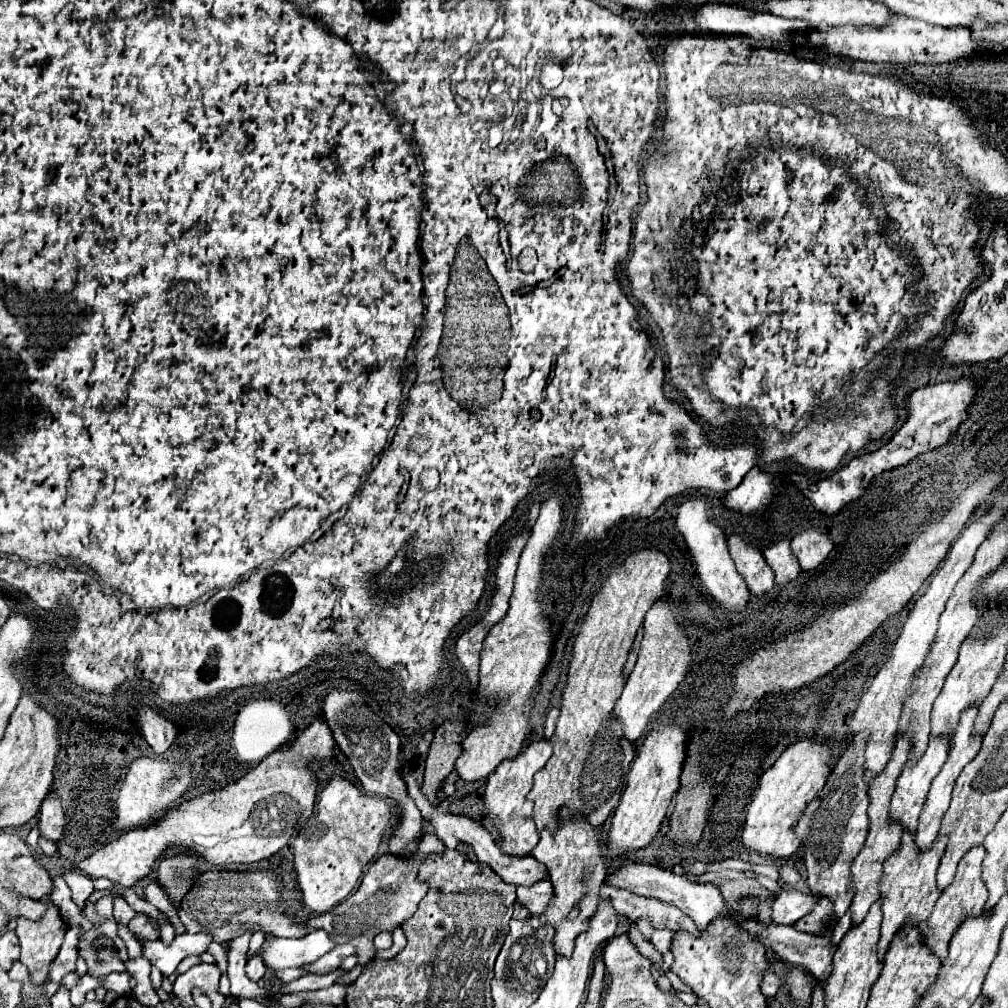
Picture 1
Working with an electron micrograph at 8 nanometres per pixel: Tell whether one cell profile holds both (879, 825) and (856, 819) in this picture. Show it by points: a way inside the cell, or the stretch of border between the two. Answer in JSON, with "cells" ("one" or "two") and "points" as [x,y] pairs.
{"cells":"two","points":[[851,874],[852,862],[860,853],[862,846],[864,846],[869,828],[868,808],[870,797],[868,796],[867,776]]}

